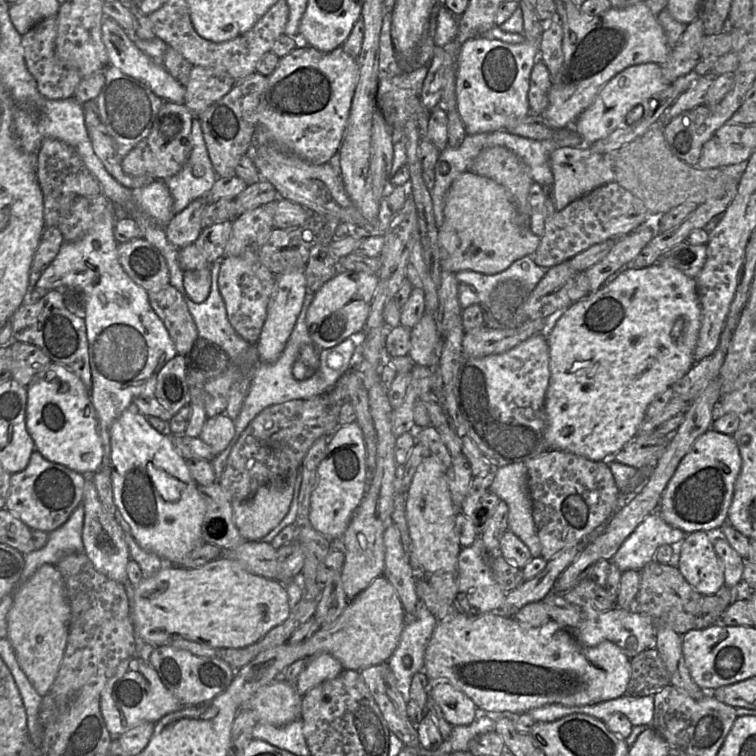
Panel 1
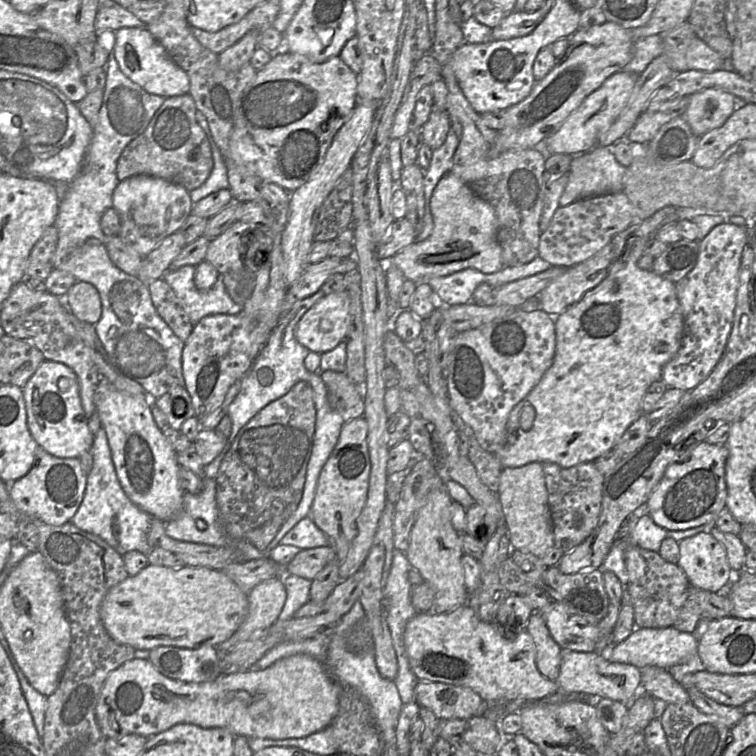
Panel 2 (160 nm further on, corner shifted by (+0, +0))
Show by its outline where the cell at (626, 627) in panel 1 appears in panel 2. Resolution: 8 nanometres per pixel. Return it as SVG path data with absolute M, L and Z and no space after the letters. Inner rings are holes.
M552 600L543 610L538 610L543 614L547 627L562 649L577 652L596 652L597 642L600 638L600 630L597 624L589 622L585 617L574 614L565 605Z

